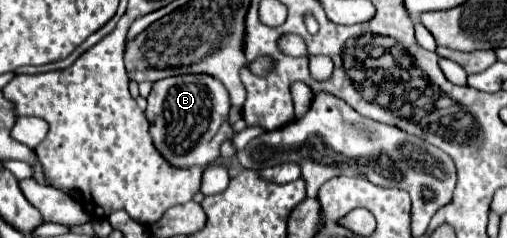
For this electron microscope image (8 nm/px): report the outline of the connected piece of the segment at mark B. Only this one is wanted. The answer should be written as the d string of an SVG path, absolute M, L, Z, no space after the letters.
M184 73L152 83L146 117L156 149L178 167L206 167L220 157L220 145L234 135L228 125L230 97L224 85L206 73Z

